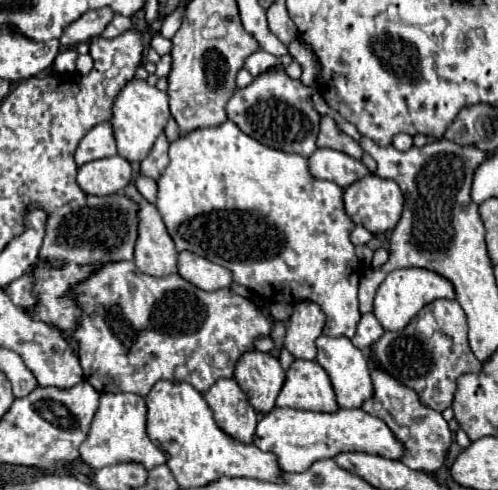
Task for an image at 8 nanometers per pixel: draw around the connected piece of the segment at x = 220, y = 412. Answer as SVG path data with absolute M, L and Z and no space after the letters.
M219 378L203 396L213 410L217 426L225 434L241 442L253 440L257 412L233 378Z

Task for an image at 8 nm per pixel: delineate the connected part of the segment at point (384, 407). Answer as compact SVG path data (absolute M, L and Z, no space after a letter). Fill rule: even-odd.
M369 358L369 364L371 364L371 378L373 378L375 394L371 400L367 400L361 406L361 410L365 410L367 414L371 414L375 418L381 418L391 428L395 438L405 448L405 454L401 456L401 462L405 466L409 466L413 470L437 472L443 466L445 454L453 442L449 424L441 416L441 412L421 404L413 390L409 390L407 386L401 386L395 378L389 378L389 374L385 374L385 370L377 370L377 366L373 364L371 358Z

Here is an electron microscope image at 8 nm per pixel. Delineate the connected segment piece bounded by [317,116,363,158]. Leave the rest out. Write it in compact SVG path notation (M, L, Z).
M323 116L321 118L321 130L319 130L319 136L317 136L317 146L319 148L331 148L331 150L339 150L339 152L345 152L353 158L361 158L363 156L363 150L361 146L349 138L347 134L343 134L335 120L331 116Z

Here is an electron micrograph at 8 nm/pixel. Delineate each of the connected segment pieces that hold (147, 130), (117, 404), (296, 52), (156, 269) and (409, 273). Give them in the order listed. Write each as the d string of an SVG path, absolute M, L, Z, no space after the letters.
M133 78L117 96L113 104L113 118L111 126L117 140L117 152L129 162L143 162L147 154L151 152L155 140L165 130L169 120L169 98L165 92L157 90L155 86L149 86L145 80Z
M103 392L91 430L89 430L89 436L79 448L81 460L89 464L93 470L99 470L99 468L105 468L117 462L139 462L147 470L159 464L165 464L165 454L147 438L145 416L147 416L147 406L145 406L143 396L123 394L123 392L119 394Z
M295 40L295 42L289 44L289 54L293 56L293 60L295 60L295 62L301 66L301 70L303 70L299 80L301 80L305 86L313 86L315 80L317 80L317 76L319 76L319 62L317 62L313 50L309 50L309 46L307 46L305 42Z
M129 184L125 188L125 194L129 194L129 198L133 198L141 210L139 210L139 240L137 240L137 246L135 246L135 266L149 274L149 276L157 276L157 278L163 278L163 276L169 276L169 274L177 274L177 248L173 244L173 240L169 238L169 232L167 232L167 226L161 218L161 214L157 212L157 208L153 204L147 204L143 200L143 196L137 192L137 188L133 184Z
M401 268L387 274L387 278L381 282L377 294L375 294L375 308L373 314L381 322L385 330L403 330L409 320L429 302L433 300L455 300L455 286L439 276L433 270L425 268Z

